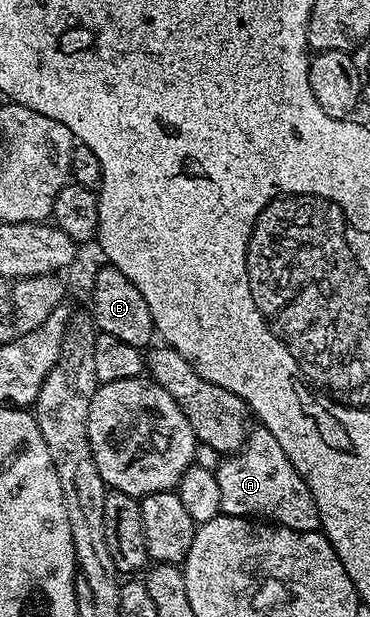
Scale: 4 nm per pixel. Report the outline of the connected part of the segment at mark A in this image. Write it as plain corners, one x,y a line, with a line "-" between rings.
254,427
246,435
244,446
222,460
225,461
216,465
215,471
219,482
219,502
224,515
256,518
296,532
316,532
320,529
315,498
311,498
307,482
303,482
299,470
291,466
291,458
283,454
283,446
275,442
275,434
271,434
271,430

